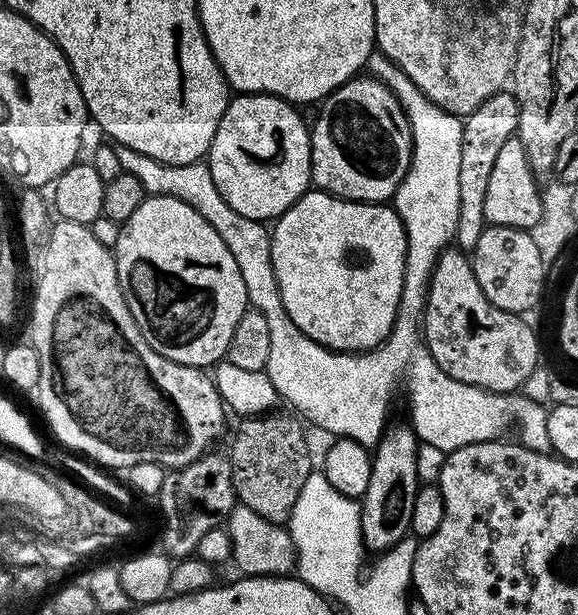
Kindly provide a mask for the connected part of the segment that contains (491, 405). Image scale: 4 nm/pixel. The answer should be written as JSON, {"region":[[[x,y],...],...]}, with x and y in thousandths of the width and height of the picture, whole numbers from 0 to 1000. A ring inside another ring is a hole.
{"region":[[[652,78],[644,81],[642,89],[635,94],[631,109],[633,119],[644,127],[651,127],[659,137],[666,137],[670,143],[678,146],[687,156],[687,163],[694,169],[694,176],[701,182],[701,189],[708,195],[708,208],[711,210],[711,265],[701,280],[701,286],[694,293],[694,299],[687,306],[687,312],[680,320],[680,340],[690,350],[697,376],[704,385],[704,415],[701,416],[701,442],[697,444],[697,467],[694,468],[694,488],[690,489],[690,506],[683,515],[683,530],[676,535],[675,546],[664,553],[659,561],[651,563],[647,569],[630,569],[626,572],[588,572],[571,569],[566,563],[557,563],[548,553],[542,553],[535,546],[528,546],[528,540],[521,540],[521,533],[514,533],[514,527],[507,527],[507,520],[500,520],[500,507],[493,507],[493,494],[486,488],[486,468],[479,462],[479,442],[472,442],[472,410],[469,408],[469,374],[460,366],[445,358],[431,358],[431,351],[417,351],[417,345],[408,345],[396,330],[389,327],[389,319],[382,319],[382,312],[375,312],[375,299],[369,299],[369,280],[362,280],[356,262],[346,260],[334,267],[285,267],[279,260],[265,260],[265,254],[244,254],[244,247],[230,247],[230,241],[216,241],[201,236],[199,246],[209,260],[209,273],[215,283],[223,286],[237,286],[237,293],[244,293],[244,306],[251,306],[256,319],[272,322],[298,322],[299,325],[313,325],[320,332],[327,332],[327,338],[334,338],[334,345],[341,345],[356,361],[370,371],[375,384],[382,384],[382,390],[389,390],[389,403],[396,403],[396,410],[403,410],[403,423],[410,423],[410,436],[417,436],[417,455],[424,455],[424,475],[427,476],[427,489],[439,502],[452,507],[452,514],[458,514],[460,525],[465,527],[465,585],[462,587],[462,610],[465,618],[472,618],[472,631],[483,639],[484,649],[493,655],[498,654],[505,660],[512,675],[522,676],[533,688],[540,686],[545,693],[554,693],[559,699],[567,699],[573,709],[592,709],[595,712],[609,712],[618,715],[626,725],[645,728],[656,719],[666,694],[671,691],[670,665],[676,660],[676,646],[683,641],[683,633],[690,628],[690,620],[699,615],[704,620],[704,641],[711,646],[711,681],[708,691],[723,709],[727,720],[747,725],[753,732],[766,732],[765,735],[779,735],[810,725],[811,722],[832,722],[834,719],[862,719],[872,711],[870,706],[877,698],[891,699],[889,711],[903,719],[907,725],[913,725],[919,732],[927,732],[938,738],[955,737],[950,722],[950,683],[946,681],[948,662],[938,660],[926,647],[905,641],[912,637],[886,637],[882,641],[856,641],[849,634],[834,634],[824,628],[804,624],[798,618],[784,618],[784,611],[777,611],[756,592],[756,585],[749,585],[749,579],[742,572],[737,556],[732,553],[728,532],[732,527],[732,504],[739,499],[739,470],[746,467],[746,444],[753,439],[753,426],[768,407],[775,405],[787,392],[787,379],[791,377],[791,351],[798,345],[798,215],[801,213],[801,192],[791,185],[779,185],[763,177],[756,169],[749,169],[749,163],[742,163],[742,156],[735,156],[735,150],[728,150],[728,143],[721,143],[721,137],[715,137],[704,128],[697,115],[689,107],[682,107]]]}

